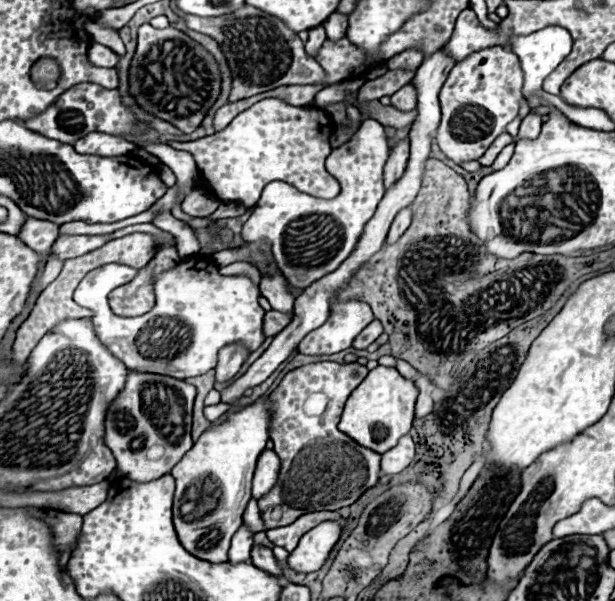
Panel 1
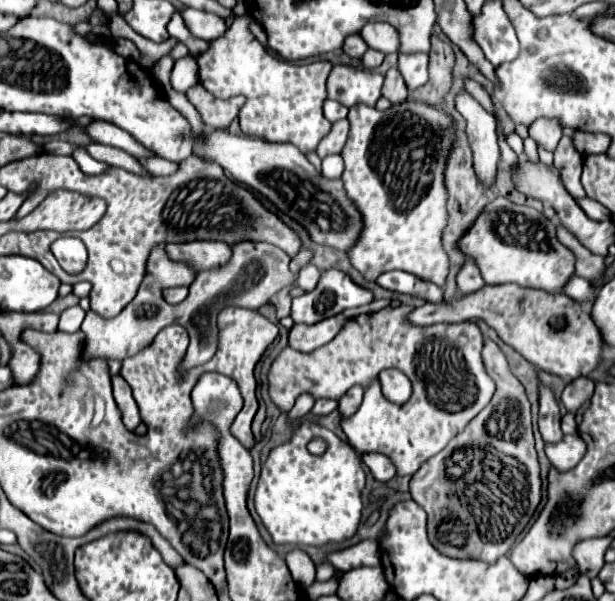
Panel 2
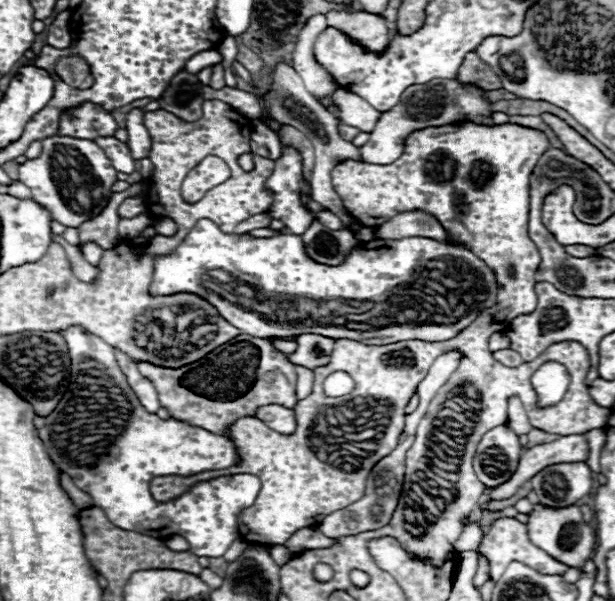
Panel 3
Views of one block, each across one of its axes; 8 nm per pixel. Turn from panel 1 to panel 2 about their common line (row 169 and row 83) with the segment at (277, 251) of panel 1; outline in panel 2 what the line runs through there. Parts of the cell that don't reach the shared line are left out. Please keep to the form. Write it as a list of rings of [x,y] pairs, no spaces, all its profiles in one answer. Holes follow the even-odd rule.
[[[338,64],[334,66],[334,80],[328,86],[328,98],[338,100],[344,106],[354,106],[358,102],[374,106],[382,96],[384,76],[372,70],[358,70],[354,66]]]

